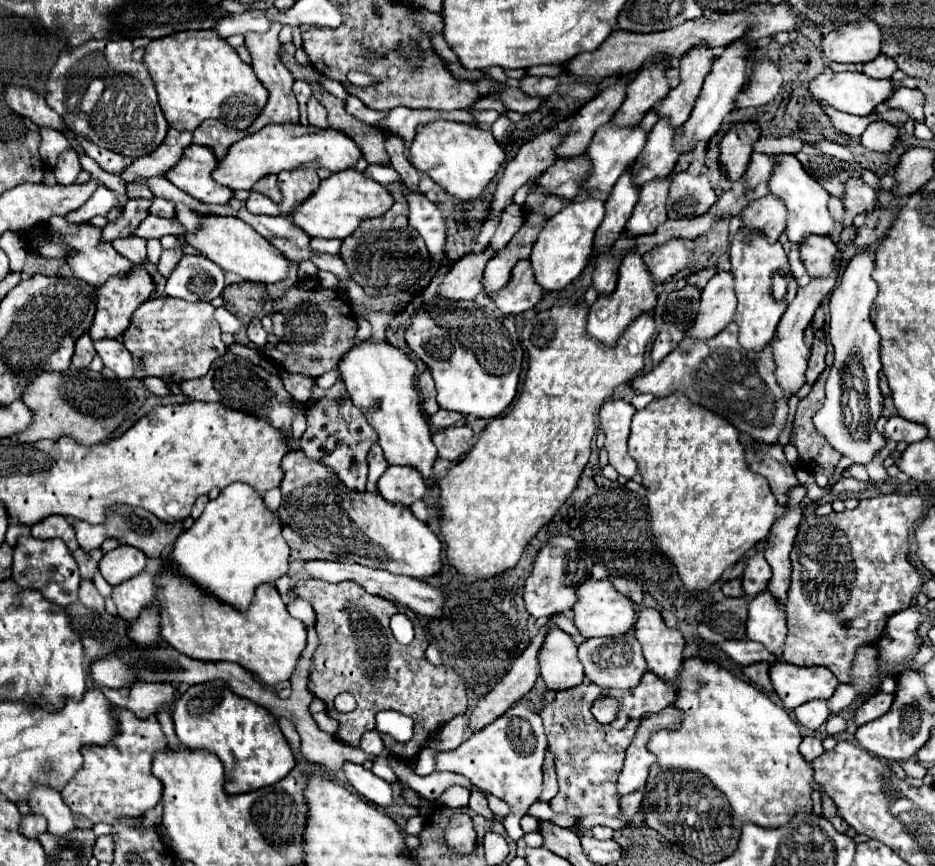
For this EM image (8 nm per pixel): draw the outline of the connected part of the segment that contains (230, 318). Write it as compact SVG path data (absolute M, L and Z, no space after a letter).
M224 306L218 307L215 310L215 319L217 319L222 333L229 333L229 327L241 326L241 322L237 319L237 317L225 309Z

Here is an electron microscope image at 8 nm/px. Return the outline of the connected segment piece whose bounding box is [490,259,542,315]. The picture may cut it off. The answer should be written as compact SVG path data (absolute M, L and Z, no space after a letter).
M528 259L518 261L514 265L514 273L510 275L510 281L506 289L500 289L498 293L490 295L490 301L504 313L504 315L516 315L522 311L532 309L542 299L542 289L534 283L532 265Z

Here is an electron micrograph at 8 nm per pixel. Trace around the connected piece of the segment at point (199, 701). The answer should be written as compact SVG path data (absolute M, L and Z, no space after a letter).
M226 683L192 685L174 705L172 713L180 743L192 751L204 749L224 763L224 791L240 795L278 783L294 767L294 757L276 719L250 699L234 695Z

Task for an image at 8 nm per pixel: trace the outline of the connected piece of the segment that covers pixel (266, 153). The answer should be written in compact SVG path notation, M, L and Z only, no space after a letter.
M300 123L296 125L266 125L264 129L246 135L244 139L236 141L224 159L220 159L218 167L214 169L212 177L216 183L228 187L228 189L244 189L250 191L254 183L270 173L280 171L292 171L298 165L304 165L308 161L320 159L320 165L330 171L342 171L356 163L360 157L360 149L352 139L348 139L344 133L338 133L334 129L320 129L320 127L304 127Z

